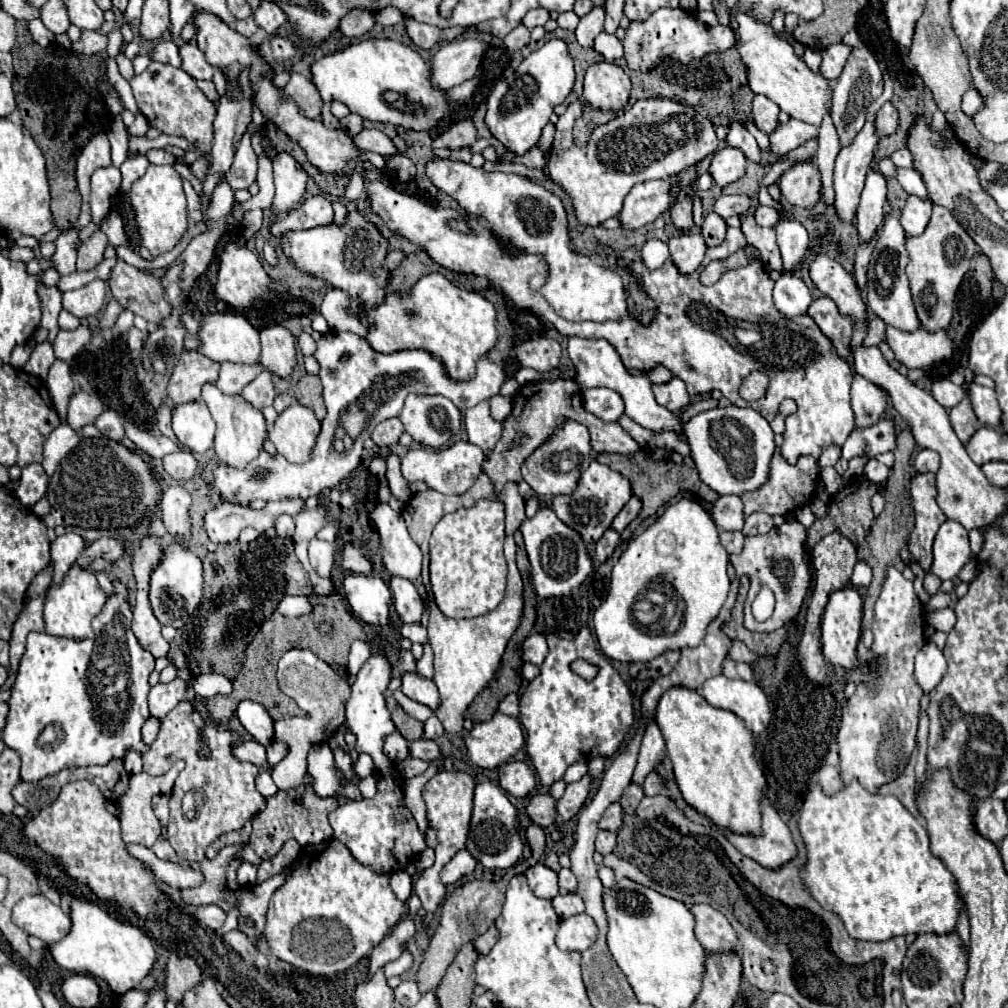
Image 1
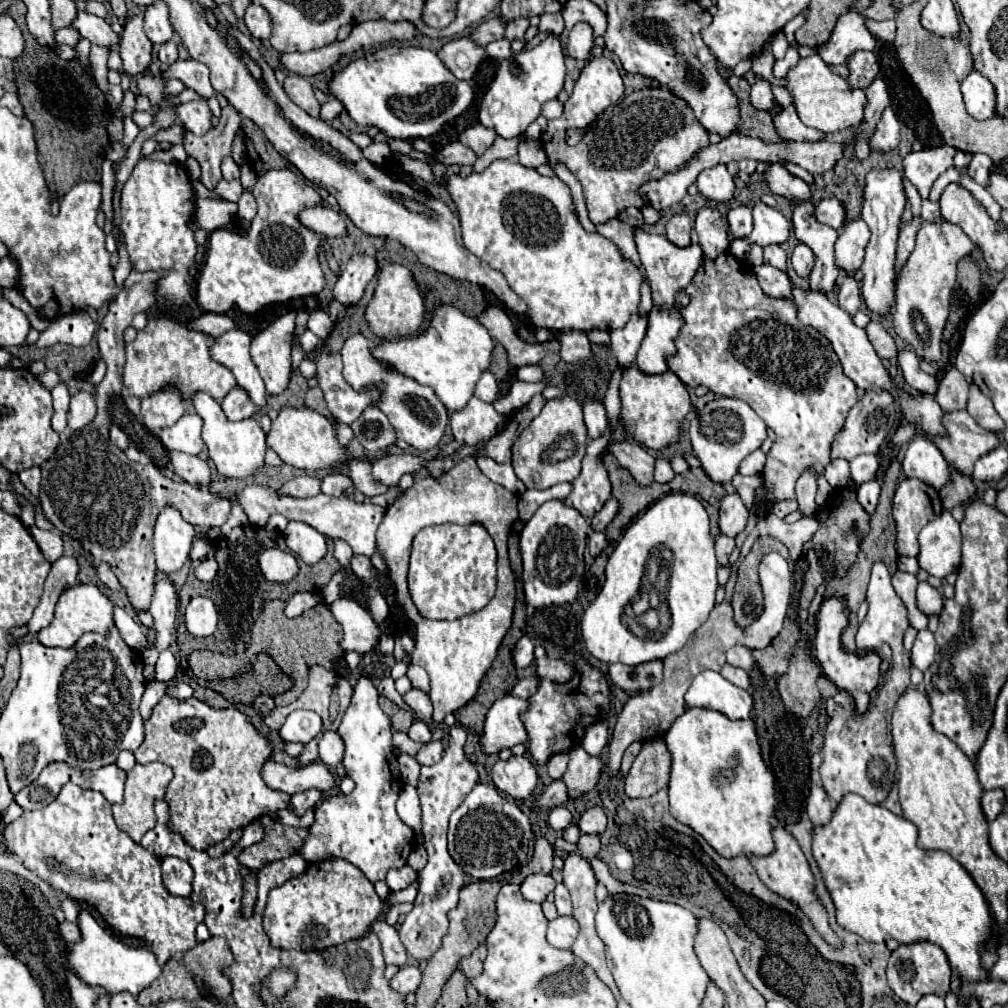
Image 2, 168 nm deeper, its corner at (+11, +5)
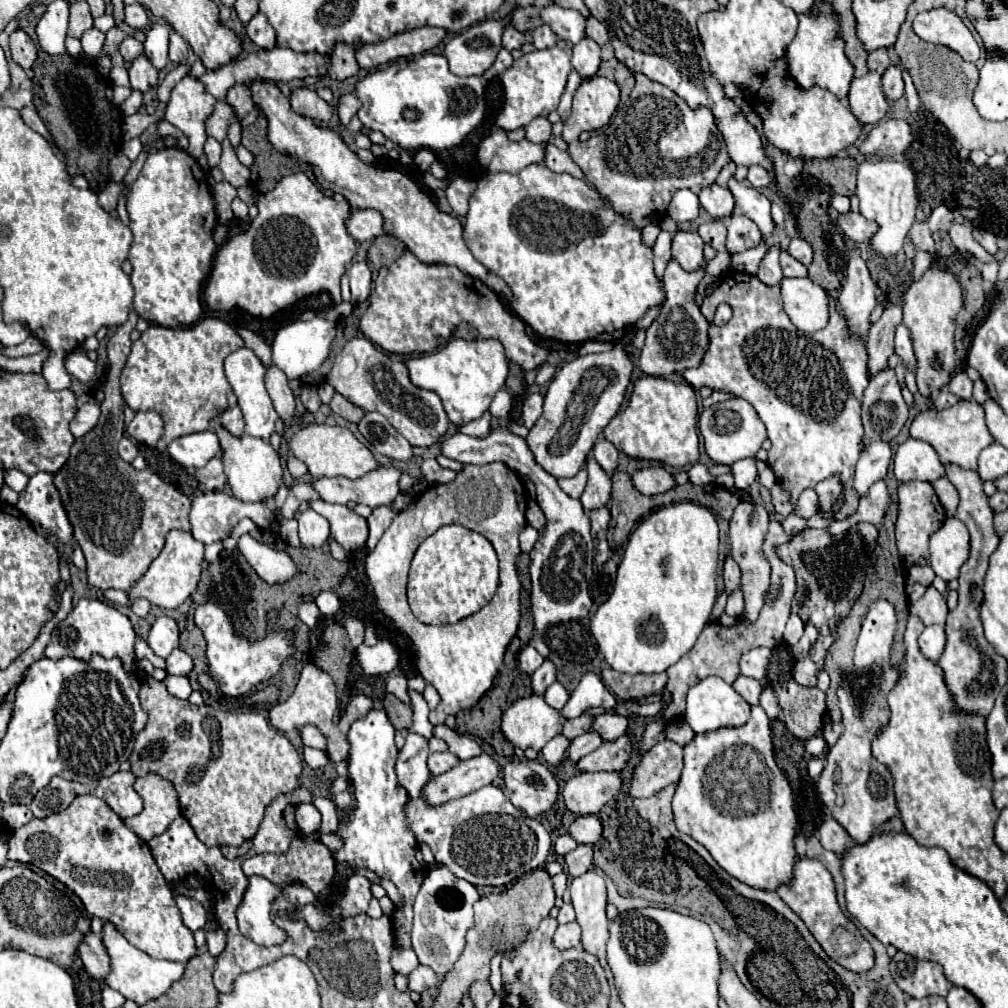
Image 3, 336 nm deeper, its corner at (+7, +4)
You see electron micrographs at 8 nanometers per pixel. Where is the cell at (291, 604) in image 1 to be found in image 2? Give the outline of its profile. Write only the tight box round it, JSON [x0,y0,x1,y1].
[286,593,318,617]

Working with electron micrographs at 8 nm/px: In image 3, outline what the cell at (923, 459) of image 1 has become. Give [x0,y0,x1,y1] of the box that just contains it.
[894,438,946,482]

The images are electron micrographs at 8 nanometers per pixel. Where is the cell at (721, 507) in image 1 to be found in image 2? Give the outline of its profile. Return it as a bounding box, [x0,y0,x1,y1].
[720,493,750,537]

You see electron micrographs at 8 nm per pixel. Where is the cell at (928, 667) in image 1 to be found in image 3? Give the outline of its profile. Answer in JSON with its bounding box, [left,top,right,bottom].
[918,626,946,662]

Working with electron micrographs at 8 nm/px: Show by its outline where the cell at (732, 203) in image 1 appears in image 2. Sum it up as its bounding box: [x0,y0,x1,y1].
[814,199,846,229]

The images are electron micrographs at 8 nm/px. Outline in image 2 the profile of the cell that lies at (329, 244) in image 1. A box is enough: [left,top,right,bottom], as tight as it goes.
[374,305,494,413]

